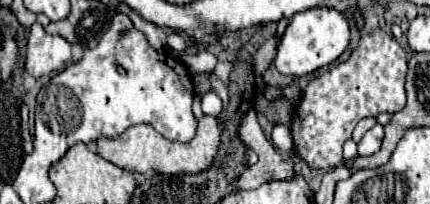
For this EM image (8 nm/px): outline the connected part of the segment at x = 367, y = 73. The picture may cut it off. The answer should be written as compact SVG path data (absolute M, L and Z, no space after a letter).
M382 30L364 34L346 62L336 64L332 70L324 72L322 78L308 82L302 90L290 126L300 160L304 160L312 170L332 170L342 164L342 144L352 136L354 126L362 118L378 116L382 112L392 114L404 108L404 78L406 52L394 36Z

